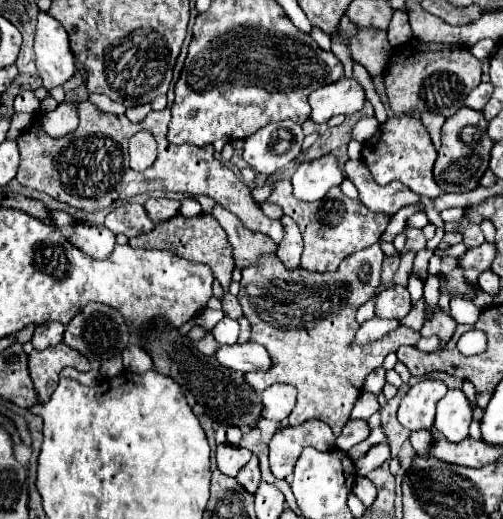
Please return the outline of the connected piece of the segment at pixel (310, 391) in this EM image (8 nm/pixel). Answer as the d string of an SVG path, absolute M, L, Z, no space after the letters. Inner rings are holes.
M375 244L347 256L335 272L327 274L307 272L303 268L287 270L275 256L259 258L255 266L243 270L237 298L243 316L251 324L251 340L263 344L275 360L275 366L269 372L249 372L245 374L245 380L255 392L263 392L273 382L293 384L299 390L299 396L289 416L289 424L299 426L315 418L327 422L333 434L339 436L361 394L365 376L379 368L389 352L397 352L397 348L405 344L411 346L421 338L419 332L401 326L367 346L353 344L359 328L355 312L373 296L381 282L383 256L379 244ZM365 266L367 282L361 280Z

